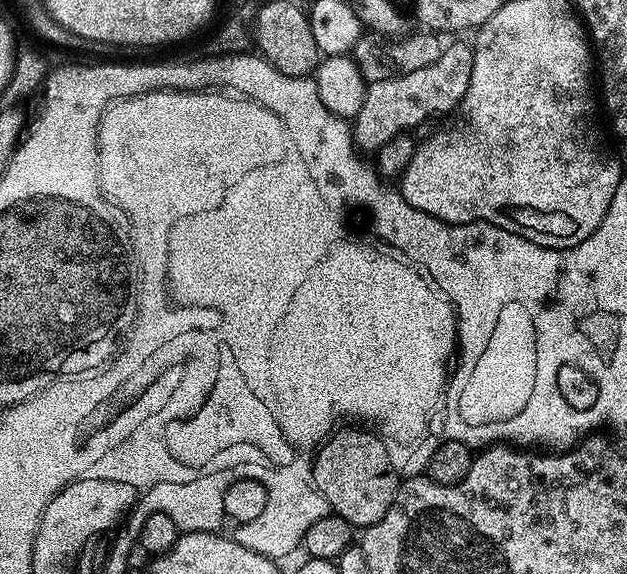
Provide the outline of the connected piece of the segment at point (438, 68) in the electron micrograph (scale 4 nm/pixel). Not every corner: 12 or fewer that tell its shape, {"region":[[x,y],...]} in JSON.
{"region":[[469,41],[428,68],[369,83],[352,119],[359,151],[449,115],[472,78]]}

